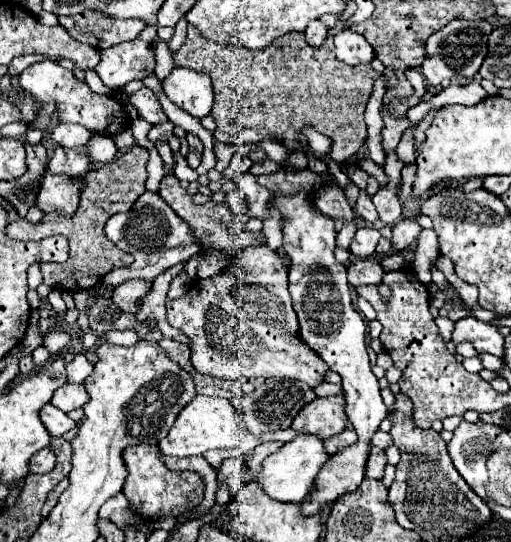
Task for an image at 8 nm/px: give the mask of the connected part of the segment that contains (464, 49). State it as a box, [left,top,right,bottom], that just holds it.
[422,20,492,86]

